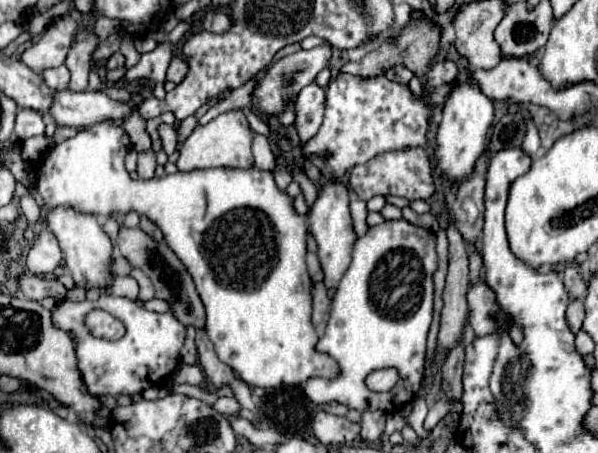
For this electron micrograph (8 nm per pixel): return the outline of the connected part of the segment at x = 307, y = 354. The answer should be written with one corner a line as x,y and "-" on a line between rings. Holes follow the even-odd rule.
98,123
92,129
78,131
76,137
66,139
52,147
46,161
46,179
38,179
40,195
46,207
54,205
74,205
74,209
82,209
82,213
100,213
106,217
122,217
128,211
136,211
154,221
162,233
170,249
178,255
178,259
190,269
194,277
198,295
206,307
206,333
214,343
214,351
222,363
232,367
232,371
252,387
278,387
278,385
298,385
310,377
326,375
326,367
318,367
314,363
320,355
314,351
318,343
316,331
310,321
312,313
312,281
306,271
306,235
310,227
326,227
328,219
332,225
340,225
342,229
342,253
344,253
344,269
352,261
352,247
356,237
352,217
350,217
350,197
348,187
344,183
326,181
322,183
316,201
310,205
306,215
298,215
294,209
294,199
280,191
270,171
260,171
256,167
248,169
196,169
188,173
164,175
162,179
134,181
124,169
124,155
130,149
130,139
122,127
110,123
-
212,177
216,177
216,221
208,221
206,209
206,191
212,185
-
216,225
216,233
208,233
208,227

